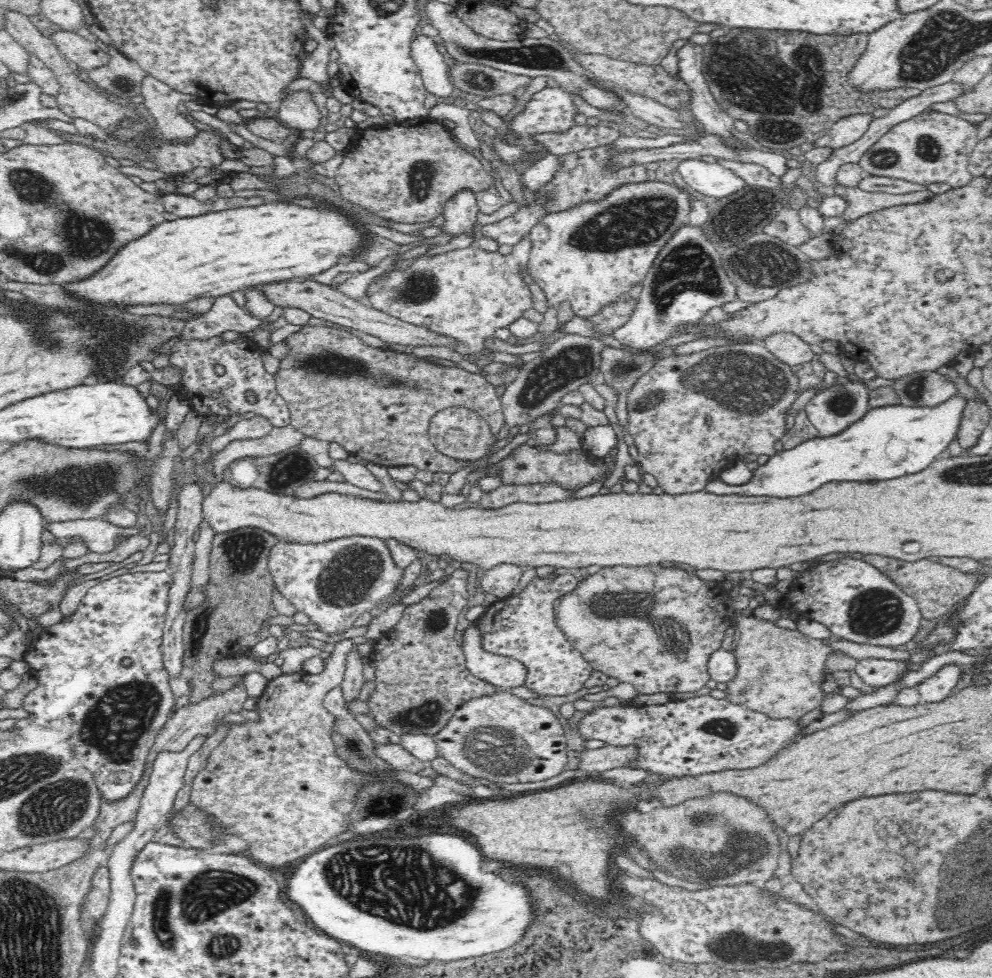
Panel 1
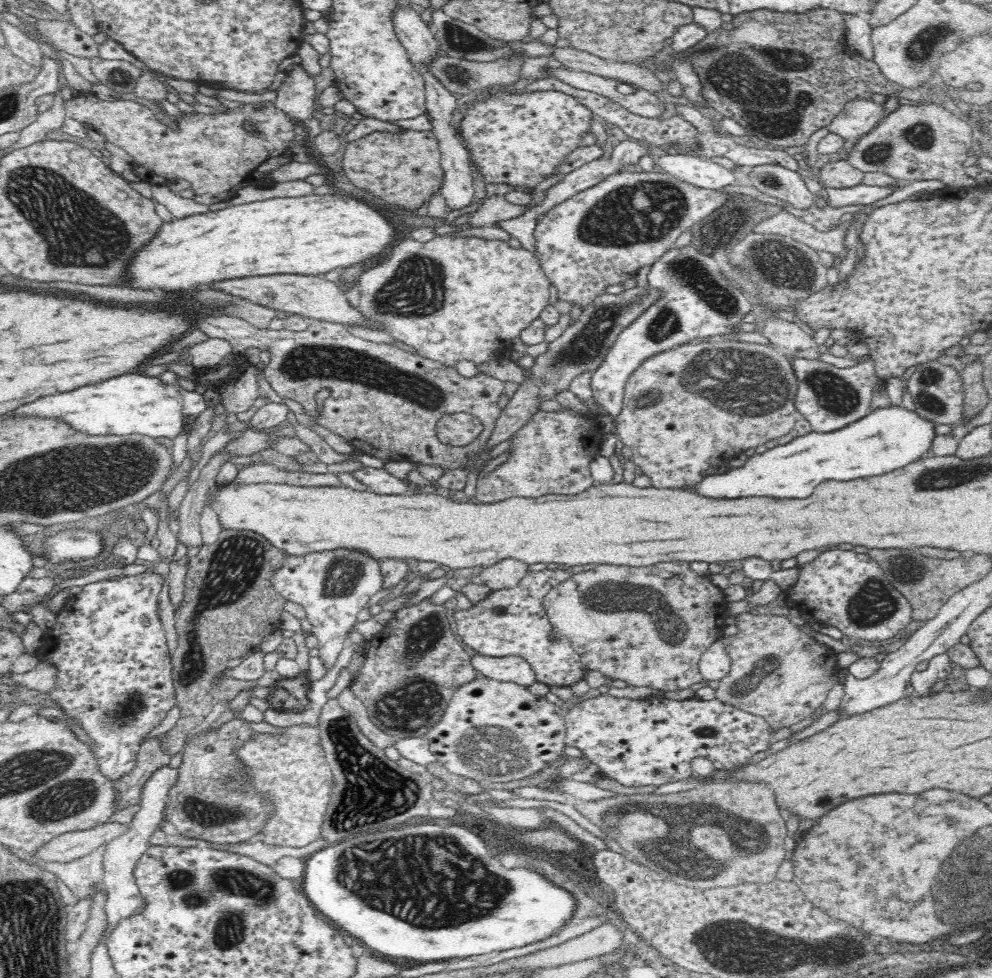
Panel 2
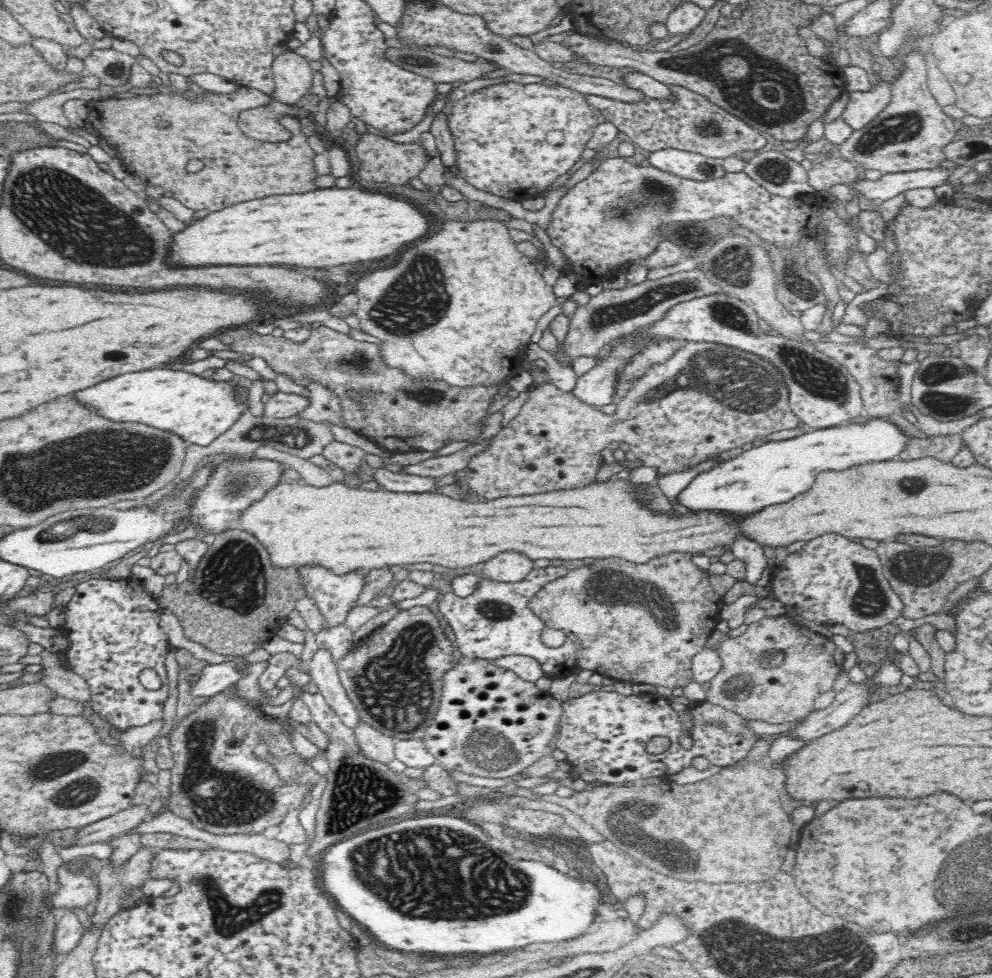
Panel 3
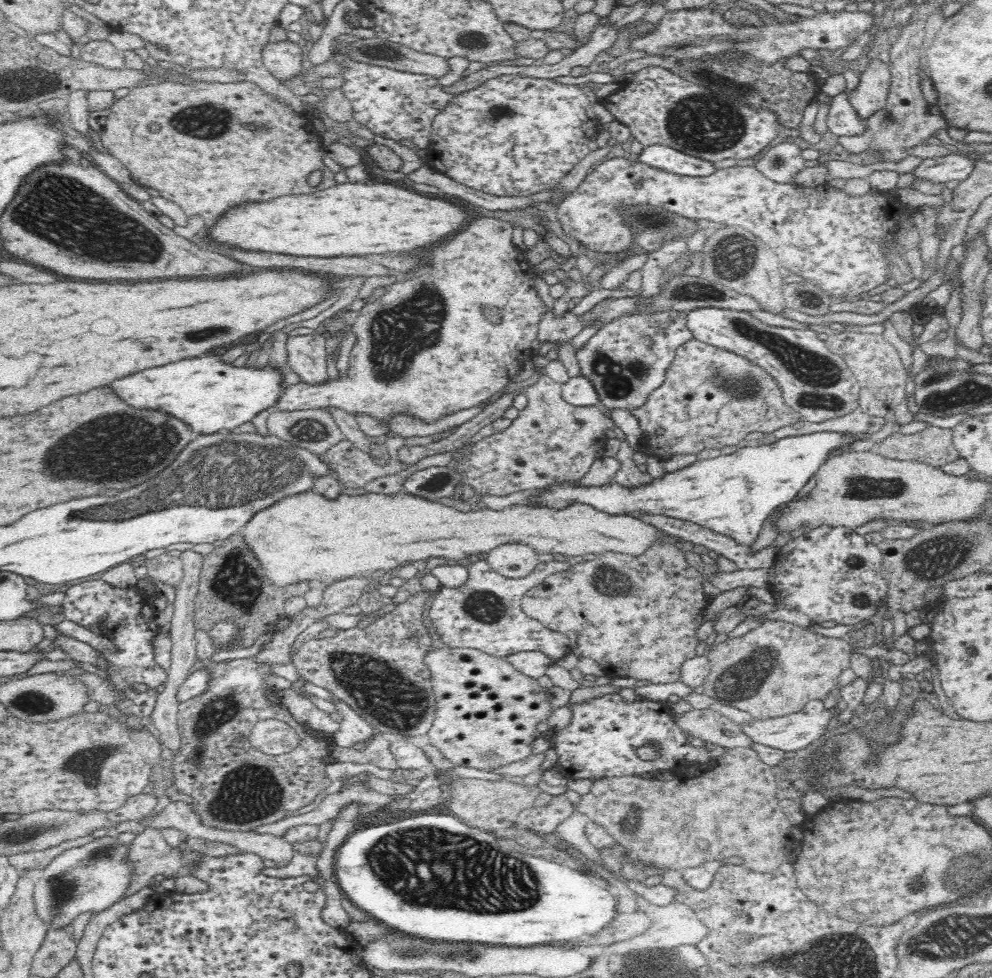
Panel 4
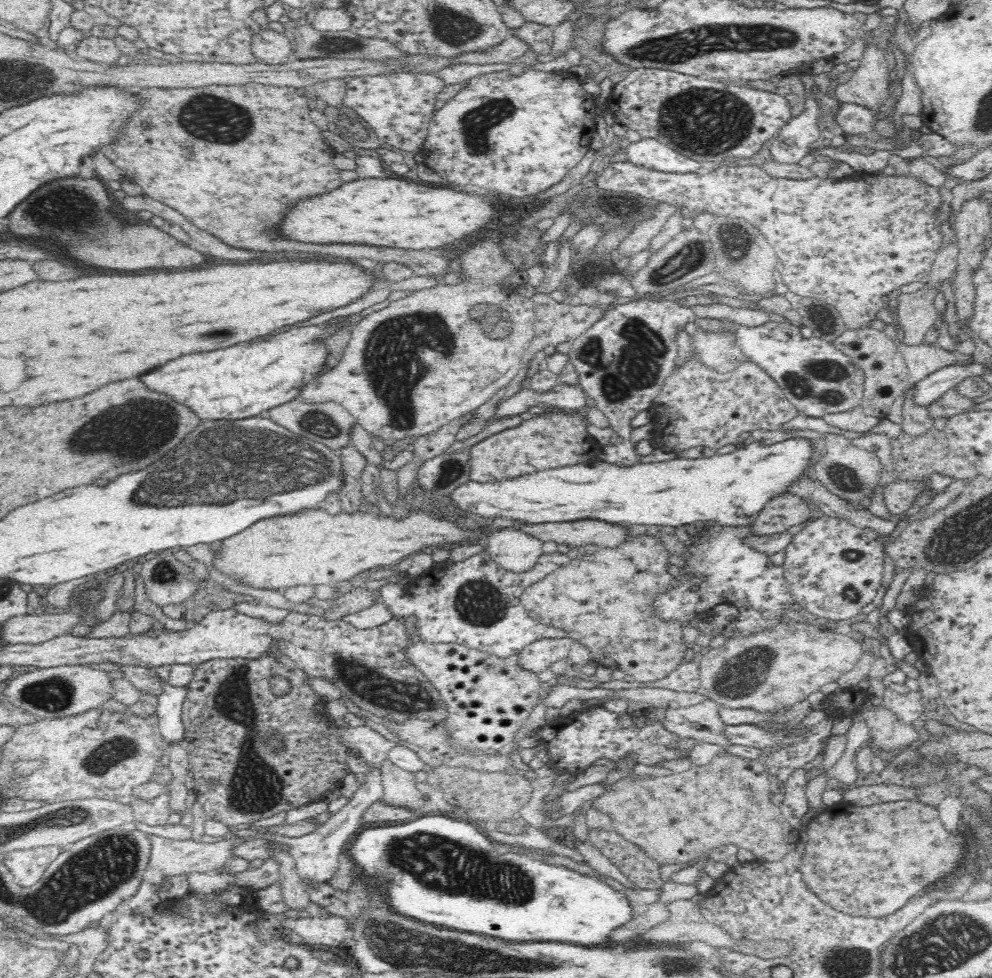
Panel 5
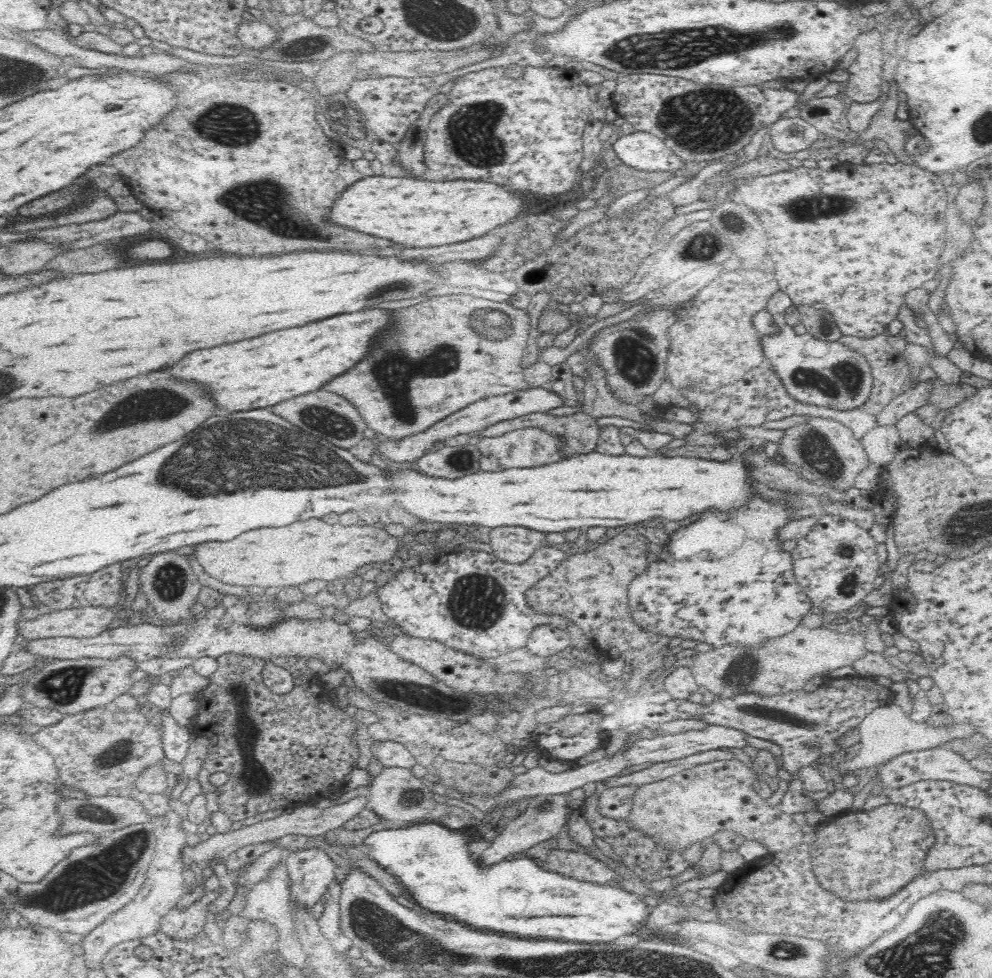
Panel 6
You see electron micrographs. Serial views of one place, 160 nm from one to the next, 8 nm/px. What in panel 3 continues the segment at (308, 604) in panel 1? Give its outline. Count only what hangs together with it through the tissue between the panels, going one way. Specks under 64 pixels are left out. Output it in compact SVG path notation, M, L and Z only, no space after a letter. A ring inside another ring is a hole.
M312 565L301 568L299 574L303 576L306 596L316 600L320 612L325 616L326 626L343 625L346 614L354 608L354 600L364 586L362 578L365 572L336 575L320 565ZM318 650L311 661L310 676L318 687L318 693L342 719L346 727L355 730L362 722L355 704L342 687L333 657L328 650Z

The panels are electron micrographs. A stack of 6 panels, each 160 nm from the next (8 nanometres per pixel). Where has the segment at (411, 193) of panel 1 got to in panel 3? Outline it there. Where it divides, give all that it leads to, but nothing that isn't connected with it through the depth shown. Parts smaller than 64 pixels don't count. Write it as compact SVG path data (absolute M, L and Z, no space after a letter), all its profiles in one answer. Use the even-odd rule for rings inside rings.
M360 135L359 142L354 148L362 168L358 170L360 178L368 182L388 182L388 184L409 184L410 178L418 177L427 165L426 147L423 141L419 144L396 144L392 140L374 135Z

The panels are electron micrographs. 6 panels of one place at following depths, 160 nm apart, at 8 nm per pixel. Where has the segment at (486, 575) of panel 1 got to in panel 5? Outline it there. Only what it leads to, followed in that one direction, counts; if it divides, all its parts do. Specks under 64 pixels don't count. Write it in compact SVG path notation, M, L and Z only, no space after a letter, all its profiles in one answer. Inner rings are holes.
M509 519L492 520L492 532L488 538L486 551L494 562L512 572L524 572L532 568L542 554L542 544L538 538L520 532Z

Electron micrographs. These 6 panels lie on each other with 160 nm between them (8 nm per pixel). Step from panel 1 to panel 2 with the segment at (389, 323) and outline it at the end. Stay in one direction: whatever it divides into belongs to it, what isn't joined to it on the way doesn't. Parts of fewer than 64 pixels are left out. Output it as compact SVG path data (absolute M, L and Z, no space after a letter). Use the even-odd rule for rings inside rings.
M267 274L267 276L256 276L254 278L230 278L224 282L212 284L214 290L222 290L253 303L276 309L290 314L302 315L309 321L328 321L331 323L362 324L370 328L377 328L378 323L370 323L362 317L359 309L354 309L348 303L343 288L334 282L320 280L318 276L304 274Z

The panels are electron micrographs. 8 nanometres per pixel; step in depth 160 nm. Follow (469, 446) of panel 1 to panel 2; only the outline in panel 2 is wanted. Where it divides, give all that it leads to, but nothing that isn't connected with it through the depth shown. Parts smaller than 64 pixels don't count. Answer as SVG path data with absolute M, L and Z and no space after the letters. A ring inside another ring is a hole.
M468 413L447 414L440 418L436 435L448 446L466 446L482 433L479 418Z

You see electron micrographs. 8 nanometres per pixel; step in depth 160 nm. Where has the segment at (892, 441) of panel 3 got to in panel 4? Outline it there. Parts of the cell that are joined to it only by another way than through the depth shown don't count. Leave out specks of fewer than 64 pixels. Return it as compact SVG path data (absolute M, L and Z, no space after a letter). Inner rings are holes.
M819 432L803 436L778 439L774 444L747 443L740 450L725 452L715 458L694 461L676 472L666 472L664 478L652 480L646 486L624 488L615 480L600 486L580 485L578 480L558 480L532 496L530 504L562 510L574 502L594 506L606 514L664 514L670 518L690 520L720 534L731 536L738 542L752 544L766 516L780 504L791 502L804 488L806 480L826 462L830 450L852 444L854 438L840 433Z

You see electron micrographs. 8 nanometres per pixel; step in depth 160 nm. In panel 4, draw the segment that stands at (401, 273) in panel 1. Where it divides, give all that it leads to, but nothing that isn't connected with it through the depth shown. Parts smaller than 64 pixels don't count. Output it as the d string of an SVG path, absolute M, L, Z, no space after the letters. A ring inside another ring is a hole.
M482 217L479 220L470 222L464 230L458 231L454 238L448 240L446 244L442 244L442 246L438 246L438 248L433 248L432 252L428 253L432 254L432 256L428 257L430 258L430 260L428 260L430 264L424 266L424 268L428 268L428 274L416 270L412 278L388 286L388 292L386 292L386 294L380 295L371 303L366 303L359 310L358 318L356 318L351 328L356 340L349 352L347 370L344 373L338 372L337 377L326 378L324 382L318 382L318 384L308 384L301 380L296 384L286 387L276 404L277 408L279 410L312 410L312 408L326 409L328 407L334 407L335 409L340 409L354 416L366 414L375 419L382 427L388 427L390 434L392 434L389 423L396 414L407 414L424 422L435 422L440 418L444 418L444 416L450 416L450 414L460 412L460 410L479 406L489 398L492 398L498 390L502 390L509 382L512 382L512 378L516 378L516 374L520 374L521 363L524 363L525 359L534 354L532 342L536 339L537 327L540 326L540 316L542 316L542 312L545 310L545 306L540 299L540 294L537 293L535 281L533 279L535 269L529 266L525 250L516 247L516 245L512 243L512 229L513 226L510 222L496 220L496 218ZM488 310L496 310L496 316L494 316L496 320L494 320L494 322L488 320ZM496 346L502 346L502 348L506 346L508 352L510 352L510 348L514 348L514 346L520 348L520 350L526 350L526 356L524 356L524 352L522 352L522 356L516 358L516 360L520 360L520 362L516 362L518 366L516 366L516 372L512 372L512 376L510 376L510 370L508 370L508 368L502 368L504 364L498 364L498 362L494 360L494 354L496 354L494 350L496 350Z

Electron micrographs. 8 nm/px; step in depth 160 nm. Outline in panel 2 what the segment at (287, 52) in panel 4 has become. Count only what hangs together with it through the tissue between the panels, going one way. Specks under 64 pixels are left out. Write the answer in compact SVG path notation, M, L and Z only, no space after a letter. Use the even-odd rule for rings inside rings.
M291 64L283 71L285 76L276 90L274 104L296 122L312 118L316 81L301 64Z

